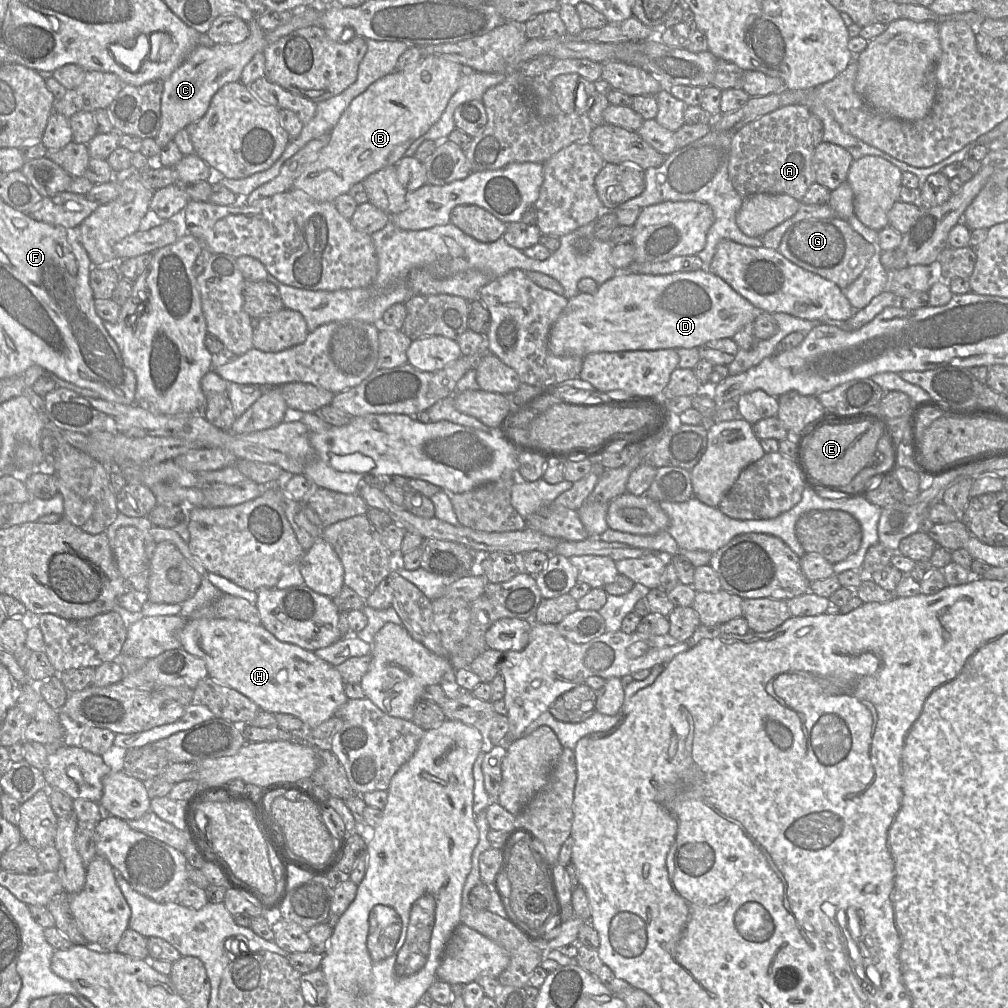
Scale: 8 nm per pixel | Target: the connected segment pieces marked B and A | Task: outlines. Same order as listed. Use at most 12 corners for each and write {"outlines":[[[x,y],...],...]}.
{"outlines":[[[441,56],[346,108],[294,189],[334,202],[396,165],[463,68]],[[786,105],[732,138],[744,198],[801,201],[815,182],[810,109]]]}

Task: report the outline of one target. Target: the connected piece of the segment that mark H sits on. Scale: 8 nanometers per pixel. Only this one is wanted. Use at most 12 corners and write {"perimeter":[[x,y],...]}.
{"perimeter":[[188,619],[181,648],[264,711],[316,727],[335,666],[262,624]]}

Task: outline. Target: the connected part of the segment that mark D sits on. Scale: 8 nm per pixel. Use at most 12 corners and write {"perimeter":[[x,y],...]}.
{"perimeter":[[708,269],[620,271],[553,325],[559,357],[699,348],[762,310]]}

